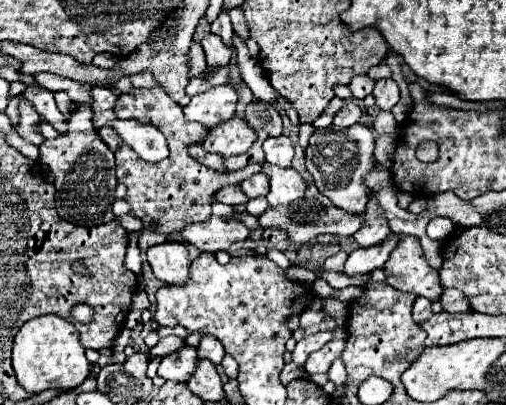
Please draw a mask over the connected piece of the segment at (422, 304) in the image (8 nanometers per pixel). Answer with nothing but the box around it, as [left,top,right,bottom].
[412,297,432,323]

